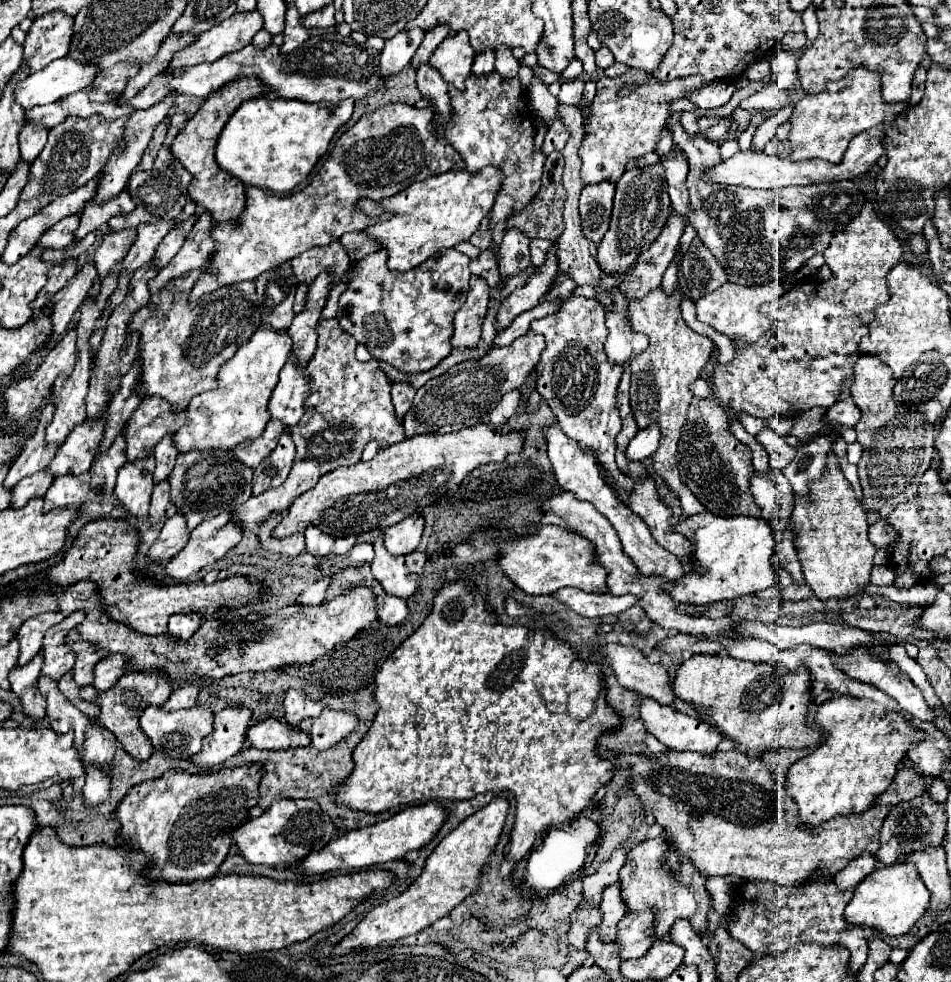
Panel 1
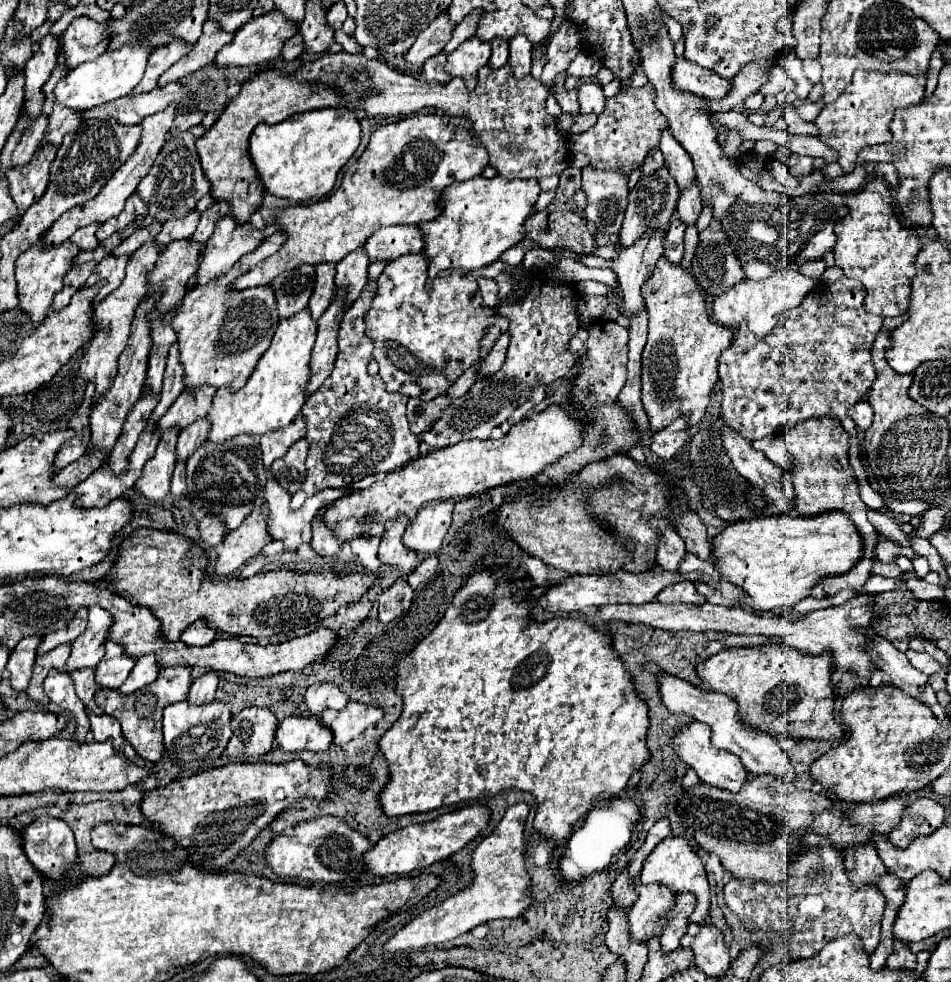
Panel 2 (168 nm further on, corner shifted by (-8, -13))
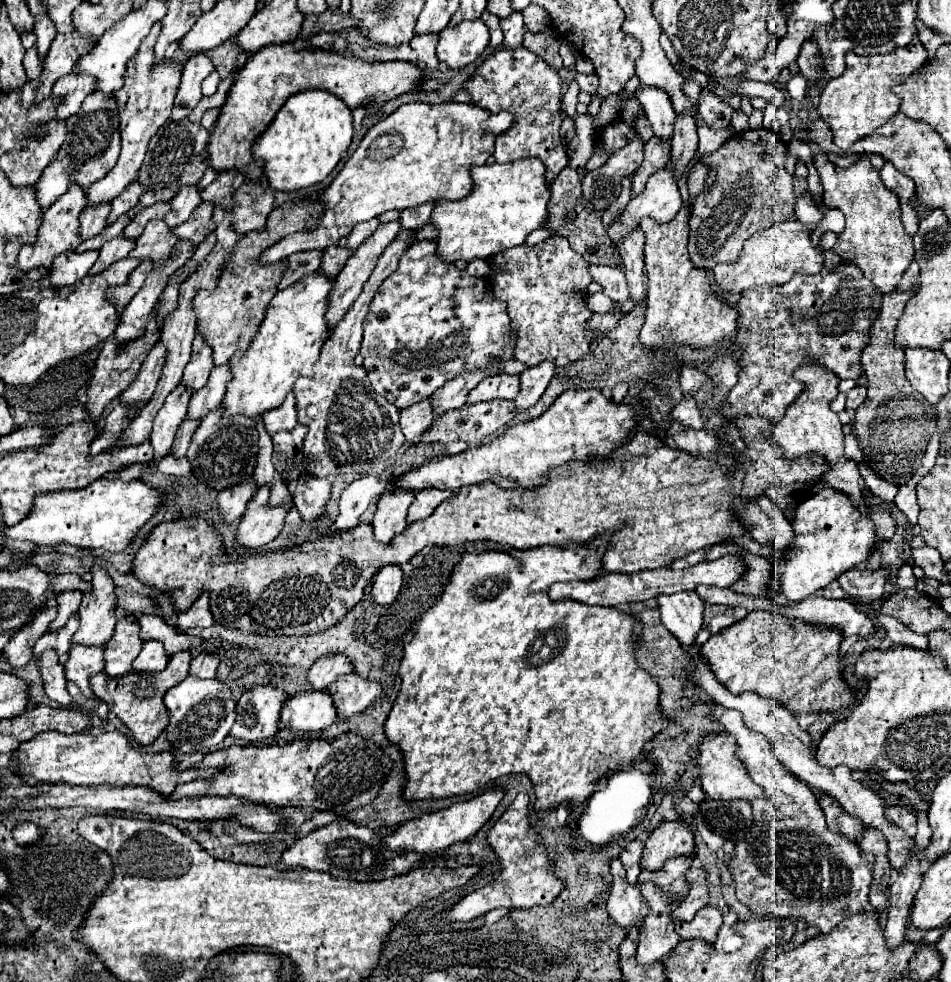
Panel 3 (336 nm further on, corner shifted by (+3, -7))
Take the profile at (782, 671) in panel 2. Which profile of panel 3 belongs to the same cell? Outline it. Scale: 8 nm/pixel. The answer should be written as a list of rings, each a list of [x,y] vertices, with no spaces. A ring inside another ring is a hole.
[[[754,610],[744,620],[712,634],[706,644],[702,644],[700,652],[710,662],[716,678],[726,684],[726,688],[734,694],[752,690],[760,696],[776,698],[782,706],[786,706],[792,714],[808,714],[808,712],[832,712],[844,710],[854,700],[854,690],[848,686],[840,672],[840,642],[842,632],[838,628],[822,628],[812,626],[802,620],[794,620],[782,616],[778,612]]]

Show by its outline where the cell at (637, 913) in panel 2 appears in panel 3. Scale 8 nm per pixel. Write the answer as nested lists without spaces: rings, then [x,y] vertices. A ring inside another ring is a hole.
[[[676,856],[664,864],[662,870],[642,870],[638,882],[654,882],[658,888],[662,888],[666,894],[676,900],[678,896],[686,896],[688,892],[688,880],[686,880],[686,870],[692,866],[696,856]]]

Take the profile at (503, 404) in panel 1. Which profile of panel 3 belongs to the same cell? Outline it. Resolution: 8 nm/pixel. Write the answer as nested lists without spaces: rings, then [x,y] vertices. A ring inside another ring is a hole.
[[[552,360],[542,362],[538,366],[532,366],[532,368],[524,370],[520,374],[520,380],[522,380],[520,392],[514,398],[516,408],[518,410],[526,410],[526,408],[534,406],[542,398],[546,386],[550,384],[550,380],[552,380],[554,374],[556,374],[556,364]]]

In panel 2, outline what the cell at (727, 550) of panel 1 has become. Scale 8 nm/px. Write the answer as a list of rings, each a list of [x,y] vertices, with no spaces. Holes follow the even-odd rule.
[[[795,514],[761,516],[729,524],[713,536],[711,562],[725,580],[745,592],[745,598],[739,600],[741,608],[779,612],[809,596],[819,578],[847,572],[861,558],[861,546],[853,522],[841,514],[821,514],[819,518],[799,518]]]

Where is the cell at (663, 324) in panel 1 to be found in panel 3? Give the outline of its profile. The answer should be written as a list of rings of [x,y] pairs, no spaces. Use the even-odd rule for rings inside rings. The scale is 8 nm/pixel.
[[[684,206],[672,220],[660,224],[652,218],[642,218],[640,228],[646,234],[644,260],[648,276],[648,310],[640,332],[640,342],[646,350],[670,350],[672,344],[690,344],[706,348],[726,340],[736,330],[738,312],[714,288],[708,272],[696,268],[688,256],[690,208]]]

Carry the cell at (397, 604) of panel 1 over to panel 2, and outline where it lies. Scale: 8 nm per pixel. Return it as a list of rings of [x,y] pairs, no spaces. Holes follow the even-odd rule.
[[[399,578],[393,582],[393,586],[389,586],[387,590],[383,590],[379,594],[379,622],[381,624],[389,624],[397,618],[401,618],[413,602],[413,590],[407,584],[407,580]]]

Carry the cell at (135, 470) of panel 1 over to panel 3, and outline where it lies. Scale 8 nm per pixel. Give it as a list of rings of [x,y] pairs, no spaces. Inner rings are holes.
[[[178,384],[170,396],[166,398],[164,406],[160,408],[160,412],[154,418],[154,430],[150,434],[150,442],[152,448],[156,450],[156,460],[152,460],[152,464],[148,464],[150,468],[156,468],[158,462],[170,454],[172,442],[174,442],[174,434],[178,430],[178,426],[182,424],[182,420],[186,418],[186,410],[188,410],[188,402],[192,398],[192,390],[188,390],[184,384]]]

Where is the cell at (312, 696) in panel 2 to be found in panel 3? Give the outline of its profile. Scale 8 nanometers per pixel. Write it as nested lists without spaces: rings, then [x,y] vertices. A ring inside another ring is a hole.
[[[328,654],[318,658],[312,668],[308,670],[308,682],[314,690],[326,690],[330,682],[336,680],[336,676],[350,674],[354,670],[352,660],[344,654]]]

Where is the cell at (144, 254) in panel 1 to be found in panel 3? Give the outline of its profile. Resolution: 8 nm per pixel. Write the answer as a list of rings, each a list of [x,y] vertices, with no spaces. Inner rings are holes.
[[[186,186],[186,188],[180,188],[180,192],[172,198],[172,210],[164,216],[164,220],[166,220],[166,224],[168,226],[178,226],[178,224],[182,224],[182,222],[186,222],[188,220],[188,216],[190,216],[190,212],[198,206],[202,202],[202,198],[200,198],[200,190],[196,188],[196,186]]]

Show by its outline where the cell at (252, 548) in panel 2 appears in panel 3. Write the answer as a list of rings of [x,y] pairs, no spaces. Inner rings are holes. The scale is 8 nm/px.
[[[260,486],[254,498],[250,500],[242,522],[238,526],[238,544],[246,548],[260,548],[272,542],[280,530],[284,528],[284,518],[286,514],[294,508],[294,502],[286,506],[270,506],[270,488]]]

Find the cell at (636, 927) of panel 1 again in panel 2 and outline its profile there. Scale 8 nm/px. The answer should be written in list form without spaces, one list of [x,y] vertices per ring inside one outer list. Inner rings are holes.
[[[679,894],[675,906],[669,912],[659,916],[659,920],[657,920],[661,926],[659,944],[665,954],[679,948],[679,940],[687,932],[689,914],[693,912],[693,908],[695,908],[695,900],[689,894]]]

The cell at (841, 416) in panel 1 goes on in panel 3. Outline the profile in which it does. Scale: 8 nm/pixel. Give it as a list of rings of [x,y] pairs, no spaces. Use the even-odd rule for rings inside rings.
[[[856,386],[856,388],[852,388],[846,396],[848,396],[846,410],[848,410],[848,412],[854,412],[854,410],[864,402],[864,398],[866,398],[866,388],[864,388],[864,386]]]

